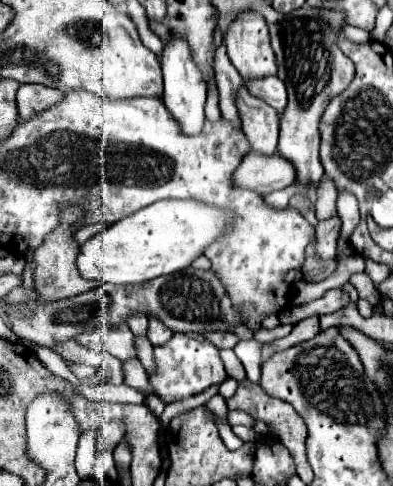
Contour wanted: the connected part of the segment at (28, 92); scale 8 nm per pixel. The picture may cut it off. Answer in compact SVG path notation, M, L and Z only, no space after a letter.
M21 85L17 89L17 109L23 121L29 121L43 113L45 109L57 105L63 99L59 89L51 89L45 85Z

